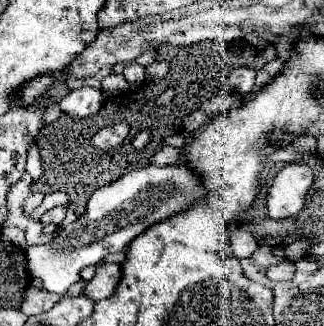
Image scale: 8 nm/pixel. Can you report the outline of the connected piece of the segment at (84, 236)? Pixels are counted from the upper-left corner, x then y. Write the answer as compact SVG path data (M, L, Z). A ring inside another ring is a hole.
M147 166L129 172L127 176L95 190L89 198L85 214L73 224L65 226L55 238L45 244L35 244L25 250L27 274L43 282L43 288L55 294L65 294L81 280L81 270L89 264L99 264L107 254L121 252L125 246L149 226L181 212L183 208L199 202L205 190L199 178L185 166Z

